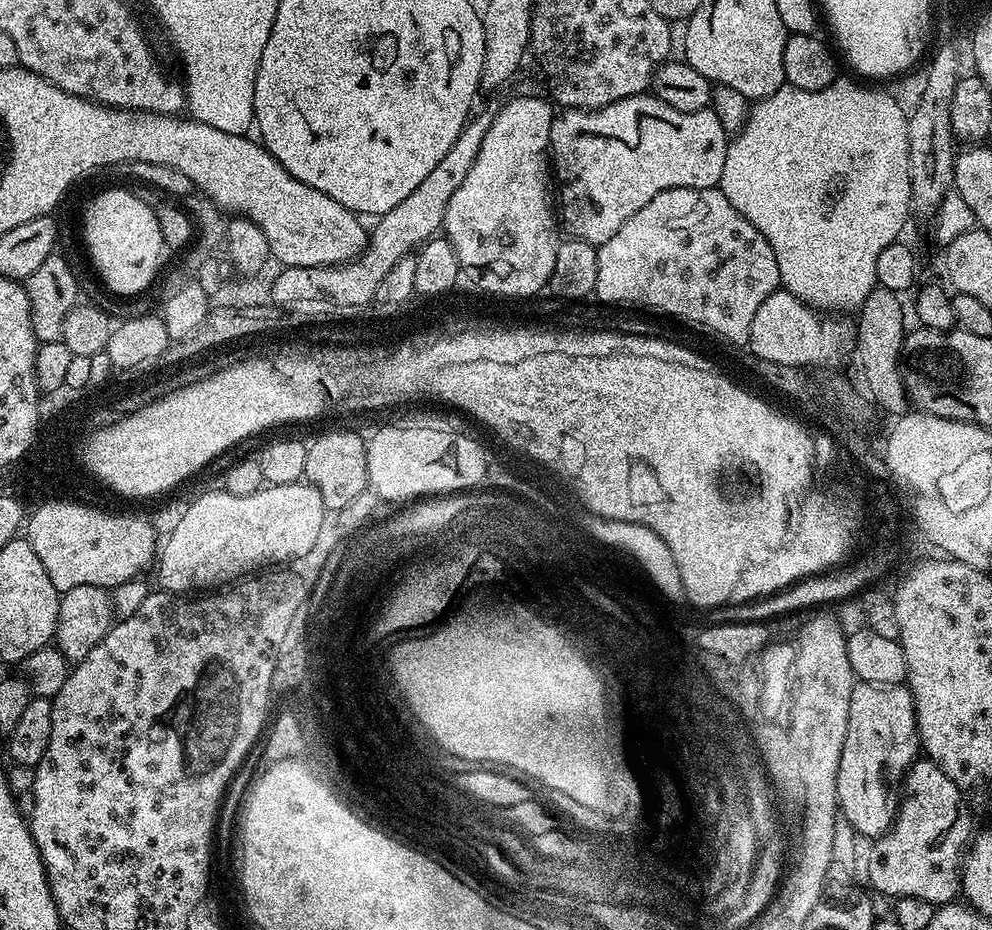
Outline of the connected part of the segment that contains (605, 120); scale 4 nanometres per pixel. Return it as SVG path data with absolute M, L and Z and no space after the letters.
M652 94L622 98L618 102L607 104L604 108L570 108L561 111L553 119L552 129L550 130L550 164L554 169L555 183L557 185L560 183L560 192L558 188L558 208L562 213L562 224L565 224L572 231L569 233L575 239L585 240L587 244L599 246L610 242L610 238L614 238L614 234L618 234L618 230L626 223L626 218L631 218L632 215L638 214L638 210L642 210L642 206L646 206L646 202L650 202L650 198L655 198L658 194L662 194L662 190L717 187L722 178L722 165L726 163L726 150L730 143L730 136L729 133L724 133L724 124L720 121L719 114L712 111L711 107L703 108L697 112L674 110L670 106L666 106L666 102L656 99L655 95Z

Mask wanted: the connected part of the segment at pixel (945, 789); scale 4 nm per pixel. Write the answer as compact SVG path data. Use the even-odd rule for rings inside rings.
M927 758L917 759L904 773L903 784L904 797L899 797L896 819L892 821L888 833L873 843L876 845L871 845L867 883L872 883L882 895L896 900L921 900L933 906L953 903L962 892L962 861L974 839L970 805L958 786L954 786L937 764Z

